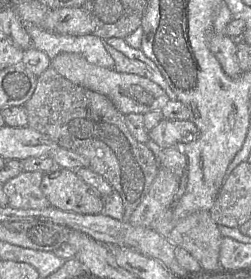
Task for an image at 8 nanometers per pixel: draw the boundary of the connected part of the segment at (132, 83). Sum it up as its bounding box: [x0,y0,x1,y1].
[50,53,170,115]

